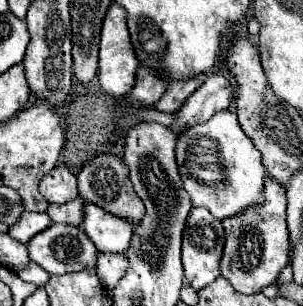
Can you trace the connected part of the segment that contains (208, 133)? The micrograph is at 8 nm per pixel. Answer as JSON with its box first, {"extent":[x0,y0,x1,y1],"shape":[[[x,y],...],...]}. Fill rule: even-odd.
{"extent":[177,111,265,219],"shape":[[[217,111],[209,121],[191,125],[177,135],[177,165],[193,205],[205,207],[215,219],[237,215],[249,205],[263,203],[265,169],[261,153],[241,131],[233,111]]]}

